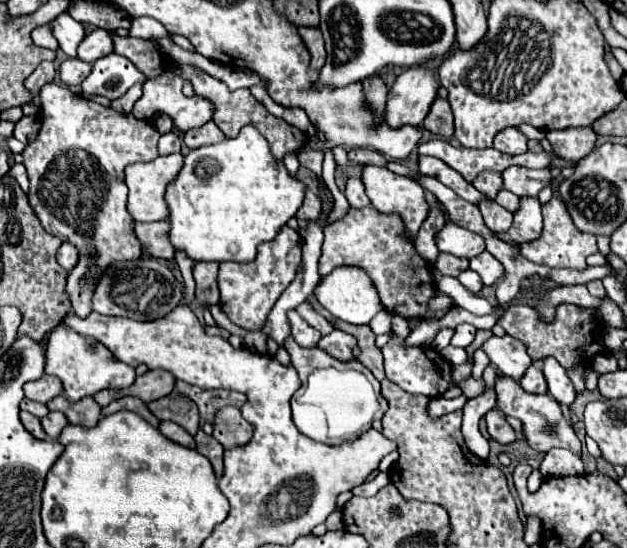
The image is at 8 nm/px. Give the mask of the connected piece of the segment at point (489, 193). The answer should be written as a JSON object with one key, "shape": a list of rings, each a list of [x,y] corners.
{"shape":[[[485,170],[481,172],[475,180],[473,180],[473,186],[485,194],[489,200],[495,200],[497,192],[503,190],[503,178],[501,178],[501,172],[491,172],[491,170]]]}

